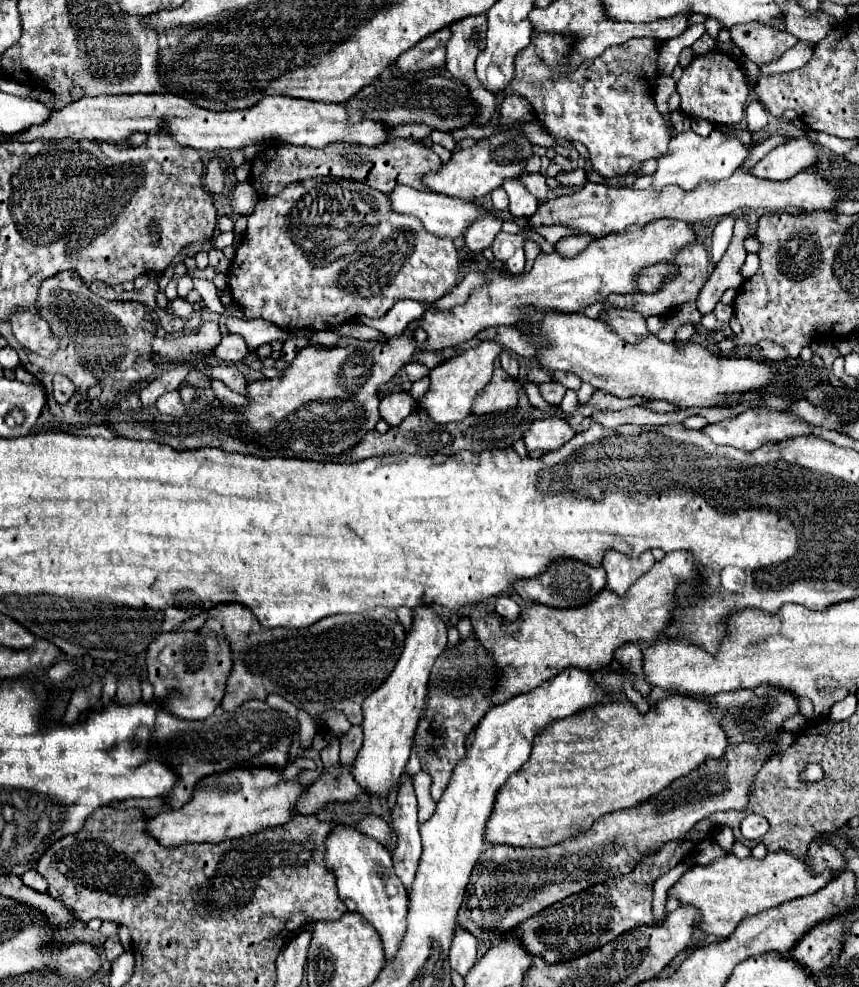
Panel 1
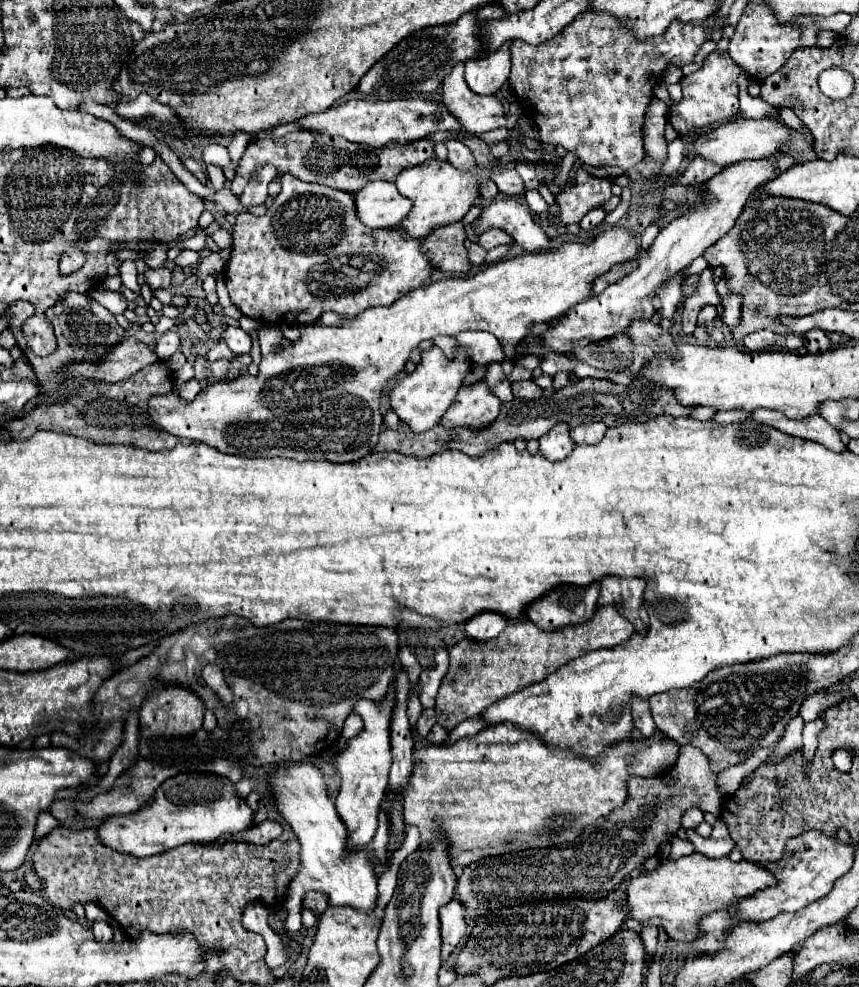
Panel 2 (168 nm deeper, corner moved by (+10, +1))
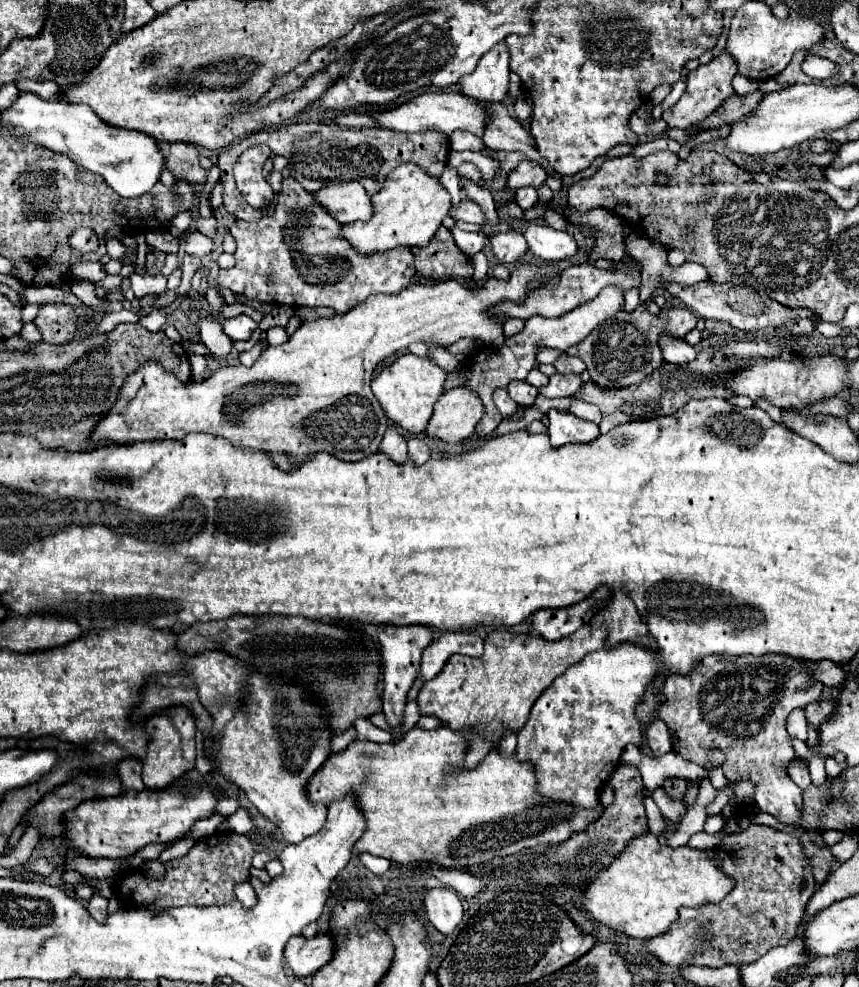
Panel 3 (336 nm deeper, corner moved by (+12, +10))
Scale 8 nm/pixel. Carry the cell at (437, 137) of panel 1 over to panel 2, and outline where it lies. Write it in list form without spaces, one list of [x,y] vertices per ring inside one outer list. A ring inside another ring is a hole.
[[[446,141],[448,147],[448,161],[458,169],[474,169],[476,161],[472,151],[462,141]]]

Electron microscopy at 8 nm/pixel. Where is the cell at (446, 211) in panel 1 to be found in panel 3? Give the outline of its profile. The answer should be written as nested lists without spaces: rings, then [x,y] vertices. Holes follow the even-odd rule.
[[[336,180],[316,192],[316,200],[328,208],[340,220],[340,224],[352,224],[356,220],[368,220],[374,216],[370,194],[358,180]]]

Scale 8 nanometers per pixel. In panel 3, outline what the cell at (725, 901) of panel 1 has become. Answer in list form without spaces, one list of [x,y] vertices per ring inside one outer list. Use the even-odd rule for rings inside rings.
[[[654,834],[638,836],[606,872],[584,888],[584,910],[588,910],[598,922],[632,938],[664,934],[678,920],[678,910],[682,906],[718,904],[736,886],[736,880],[718,868],[706,854],[706,850],[690,846],[670,848],[658,844]]]

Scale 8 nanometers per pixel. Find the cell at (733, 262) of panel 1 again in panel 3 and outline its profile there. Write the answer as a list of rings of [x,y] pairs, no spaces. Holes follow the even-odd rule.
[[[640,304],[634,312],[618,312],[612,320],[600,324],[592,334],[586,336],[576,346],[570,346],[566,352],[578,356],[586,362],[590,378],[604,388],[620,388],[640,382],[648,372],[662,364],[662,352],[656,344],[660,332],[672,332],[672,336],[686,336],[696,326],[696,314],[690,308],[670,308],[668,314],[650,314],[648,304]]]

